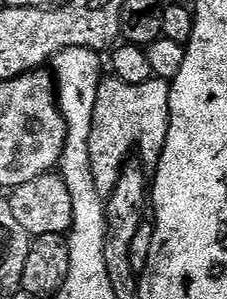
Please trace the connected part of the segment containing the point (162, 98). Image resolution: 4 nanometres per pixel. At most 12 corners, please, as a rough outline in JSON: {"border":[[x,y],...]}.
{"border":[[171,86],[97,87],[89,163],[110,197],[127,149],[158,165],[171,118]]}

